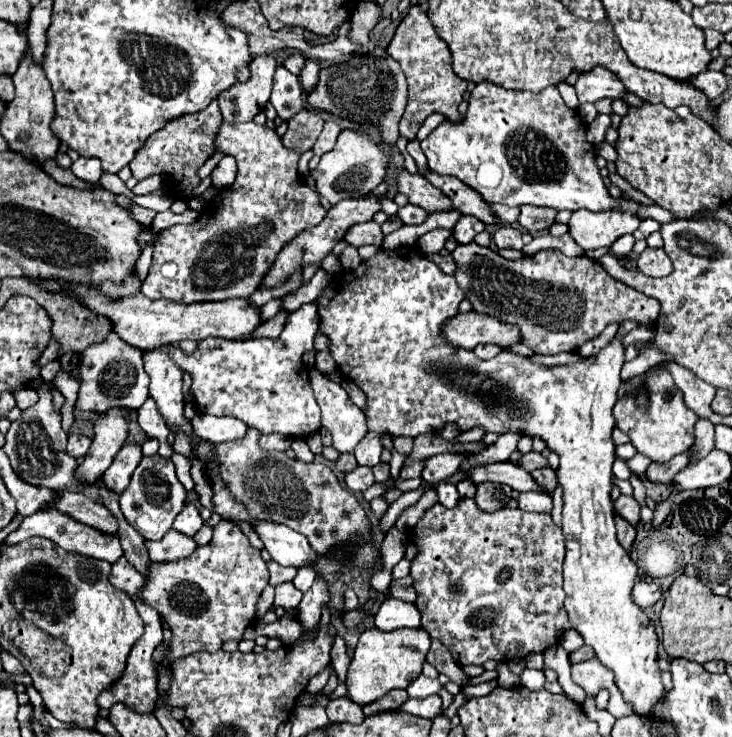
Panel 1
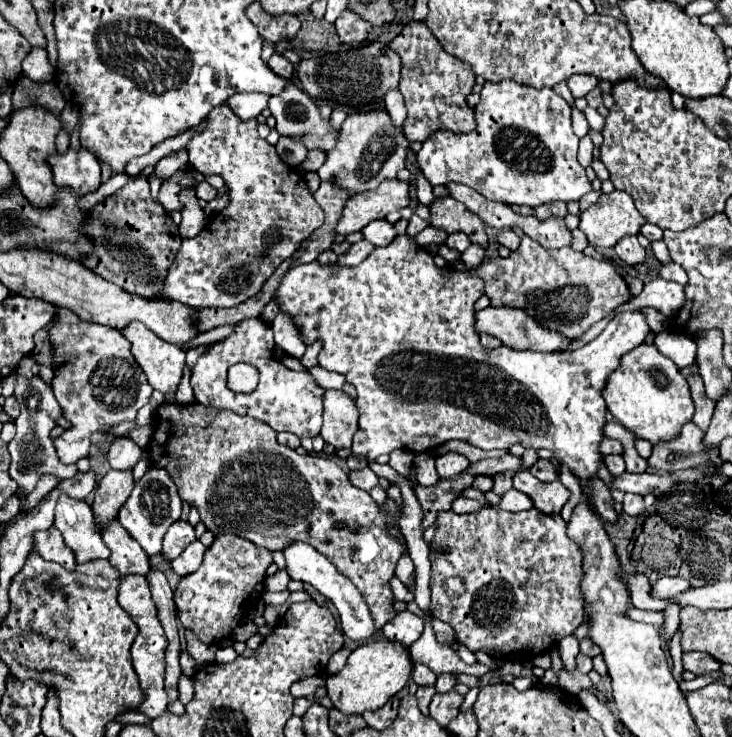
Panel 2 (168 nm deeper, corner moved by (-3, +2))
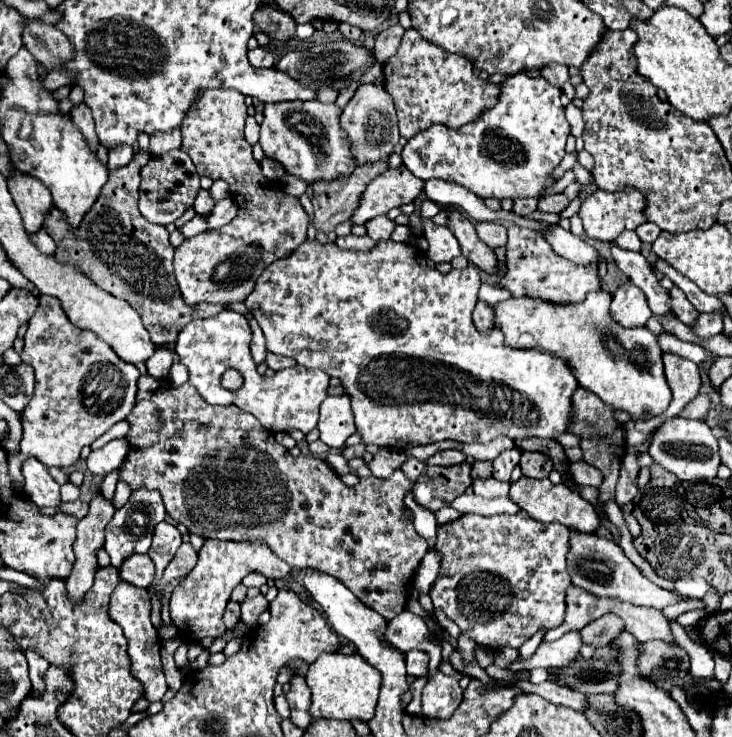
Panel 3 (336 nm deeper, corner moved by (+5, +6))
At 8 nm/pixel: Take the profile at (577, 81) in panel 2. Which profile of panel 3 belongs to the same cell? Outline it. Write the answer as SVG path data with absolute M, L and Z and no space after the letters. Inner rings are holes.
M550 64L550 66L544 66L542 70L542 76L556 88L562 88L564 82L570 80L570 72L566 66L560 66L560 64Z

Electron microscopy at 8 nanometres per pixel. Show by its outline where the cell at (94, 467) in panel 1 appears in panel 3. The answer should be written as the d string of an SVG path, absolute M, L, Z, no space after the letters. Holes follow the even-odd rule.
M66 482L60 489L62 502L72 502L78 500L80 496L80 486L72 484L72 482Z

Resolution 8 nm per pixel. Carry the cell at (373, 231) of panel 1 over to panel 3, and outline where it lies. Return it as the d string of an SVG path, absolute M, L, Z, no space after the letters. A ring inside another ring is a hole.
M376 216L376 218L368 220L364 226L366 226L366 230L368 230L368 236L378 242L378 240L388 240L388 238L390 238L390 234L394 232L396 222L392 222L392 220L386 218L386 216Z

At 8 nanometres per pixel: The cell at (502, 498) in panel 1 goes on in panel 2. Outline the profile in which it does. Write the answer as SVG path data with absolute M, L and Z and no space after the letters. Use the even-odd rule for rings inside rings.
M506 470L506 472L498 472L496 476L494 476L494 488L492 488L492 492L494 494L504 494L504 492L508 492L510 488L512 488L512 478L514 478L514 472L512 470Z

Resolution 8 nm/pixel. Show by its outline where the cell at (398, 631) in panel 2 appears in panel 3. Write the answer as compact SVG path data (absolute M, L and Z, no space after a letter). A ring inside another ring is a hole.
M402 610L394 620L388 622L386 638L400 652L408 652L416 648L416 650L424 650L426 654L430 654L428 676L433 676L440 670L442 646L430 638L426 622L420 616L408 610Z

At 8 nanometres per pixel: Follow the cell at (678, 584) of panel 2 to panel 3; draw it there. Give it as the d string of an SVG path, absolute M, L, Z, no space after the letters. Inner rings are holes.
M680 578L680 580L674 580L672 584L674 584L676 592L680 592L682 596L690 596L690 598L702 598L710 588L710 584L704 578L700 578L700 580L698 578Z

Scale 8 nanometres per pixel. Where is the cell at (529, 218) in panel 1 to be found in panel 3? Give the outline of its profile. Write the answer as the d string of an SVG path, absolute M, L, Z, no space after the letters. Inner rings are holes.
M550 194L550 196L538 198L540 212L562 212L568 204L570 204L570 200L564 194Z

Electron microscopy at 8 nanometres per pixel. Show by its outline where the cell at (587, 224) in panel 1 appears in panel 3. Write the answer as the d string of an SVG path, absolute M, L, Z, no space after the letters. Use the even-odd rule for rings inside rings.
M628 188L628 190L616 192L616 194L596 190L592 196L588 196L582 202L582 208L580 208L578 214L580 214L580 220L584 224L584 232L586 232L588 238L612 242L624 230L636 230L640 224L644 224L646 218L642 216L642 210L644 210L644 196L638 190Z

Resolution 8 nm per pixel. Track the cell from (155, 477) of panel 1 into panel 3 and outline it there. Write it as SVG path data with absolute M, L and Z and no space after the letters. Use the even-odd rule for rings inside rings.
M144 488L134 490L130 500L122 508L116 510L114 518L106 526L106 544L104 544L104 548L112 558L112 566L120 566L122 560L128 558L134 552L146 554L150 550L152 530L164 518L166 518L164 500L160 498L160 494L156 494L156 490L144 490Z

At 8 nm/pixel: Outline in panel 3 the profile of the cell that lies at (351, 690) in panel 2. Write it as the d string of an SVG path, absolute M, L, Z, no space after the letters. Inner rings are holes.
M332 652L320 656L314 664L310 664L308 688L312 690L312 718L336 718L336 720L370 720L380 694L380 672L374 666L368 666L358 652L342 654Z

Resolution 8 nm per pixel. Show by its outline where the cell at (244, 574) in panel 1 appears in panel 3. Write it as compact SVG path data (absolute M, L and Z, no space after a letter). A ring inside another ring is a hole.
M206 540L198 552L198 564L178 582L170 596L170 616L178 628L178 636L184 642L200 642L202 638L222 636L226 630L222 616L230 594L250 572L262 572L268 578L284 578L290 572L290 566L278 558L264 542Z

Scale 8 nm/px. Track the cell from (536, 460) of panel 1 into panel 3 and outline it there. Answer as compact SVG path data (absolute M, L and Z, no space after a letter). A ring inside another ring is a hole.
M462 462L460 466L448 468L428 466L412 486L414 500L432 512L440 510L442 506L448 506L448 498L464 494L464 488L472 484L470 468L470 462Z

